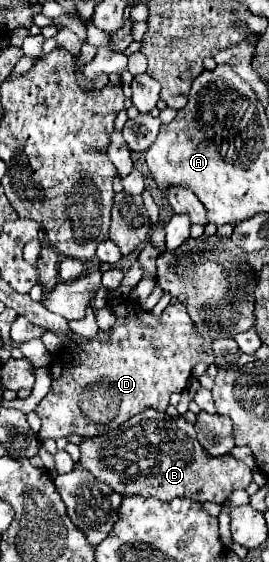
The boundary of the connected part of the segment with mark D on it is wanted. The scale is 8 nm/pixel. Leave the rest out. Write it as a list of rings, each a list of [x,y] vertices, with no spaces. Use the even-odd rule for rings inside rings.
[[[121,301],[109,309],[117,317],[109,331],[99,329],[93,339],[69,333],[71,347],[63,347],[63,353],[71,355],[71,363],[49,365],[51,389],[35,411],[43,423],[41,441],[67,437],[69,433],[95,437],[117,429],[149,407],[163,413],[169,405],[169,395],[185,391],[191,369],[199,361],[215,363],[211,341],[195,333],[195,325],[181,303],[169,305],[159,317],[143,311],[133,301]]]

